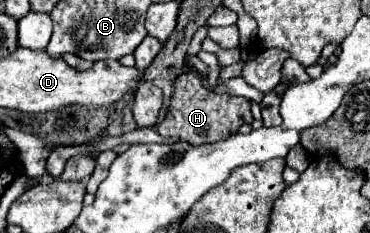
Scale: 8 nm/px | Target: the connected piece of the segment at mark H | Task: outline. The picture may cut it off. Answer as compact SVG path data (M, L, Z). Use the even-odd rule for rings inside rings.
M187 71L181 73L173 83L173 95L163 121L157 125L157 133L161 137L179 137L191 145L203 145L235 135L243 123L253 123L249 101L245 97L213 93L201 85L195 71Z

